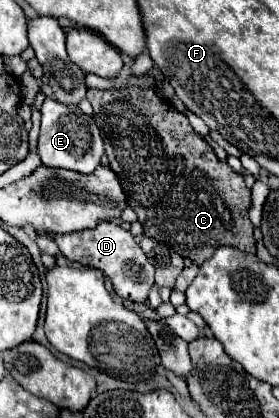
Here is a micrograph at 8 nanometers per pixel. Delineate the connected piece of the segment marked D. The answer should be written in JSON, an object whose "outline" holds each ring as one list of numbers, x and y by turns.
{"outline":[[100,221,94,229,84,229,76,233,66,235,54,235,54,241,58,243,62,255,70,261,78,261,86,267,96,267,104,271,104,275,110,279,114,291,118,297,126,301,140,301,144,303,148,299,148,291,154,285,154,267,136,243,136,239,130,235,130,231,122,229,120,225]]}

